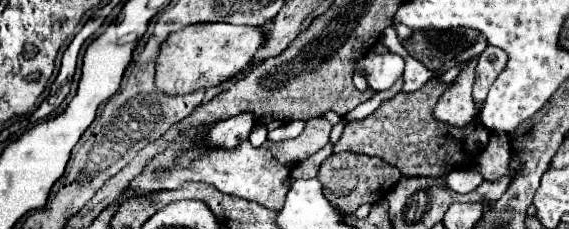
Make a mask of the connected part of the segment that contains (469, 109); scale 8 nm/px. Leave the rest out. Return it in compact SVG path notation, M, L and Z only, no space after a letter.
M469 64L455 80L455 84L445 90L445 94L439 98L433 116L437 120L465 126L475 116L475 106L471 98L471 88L475 82L475 64Z

